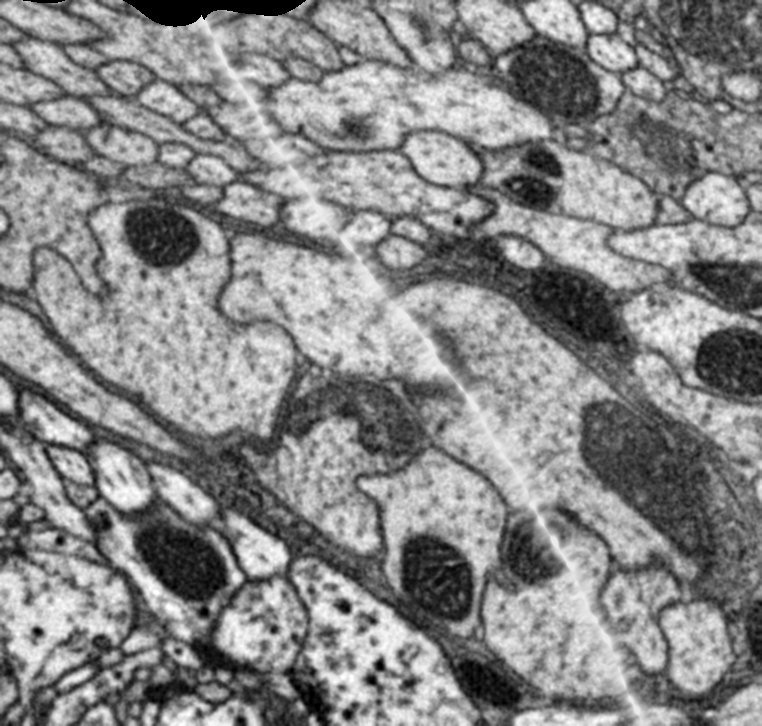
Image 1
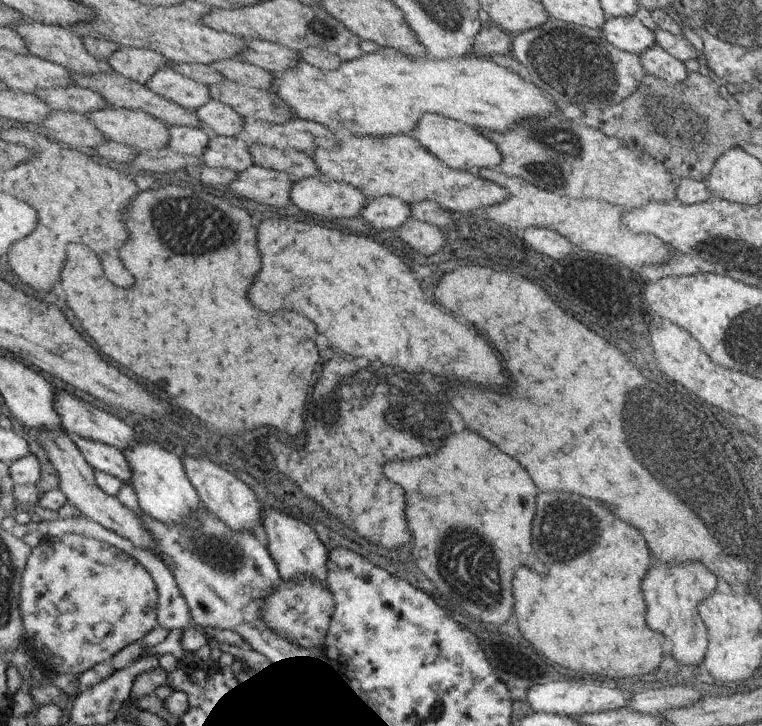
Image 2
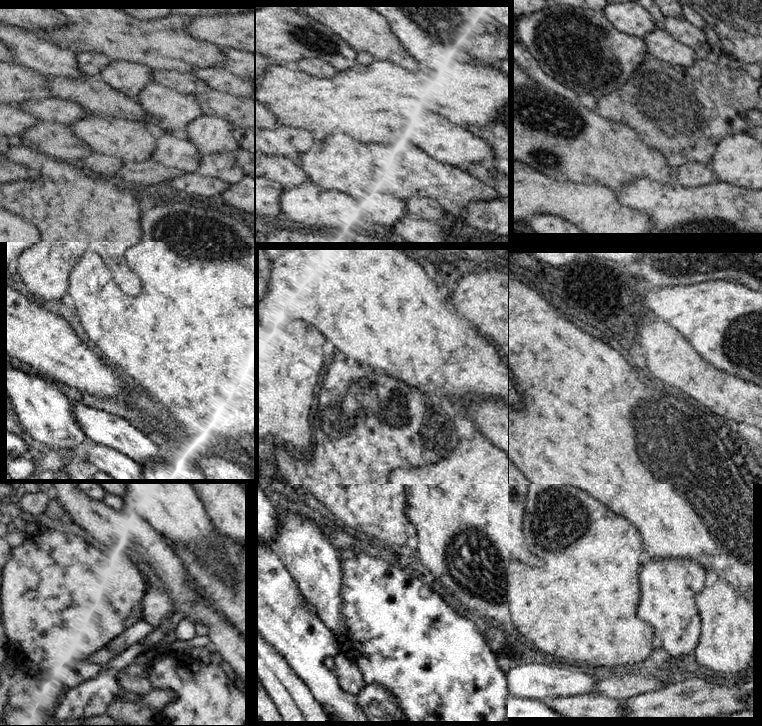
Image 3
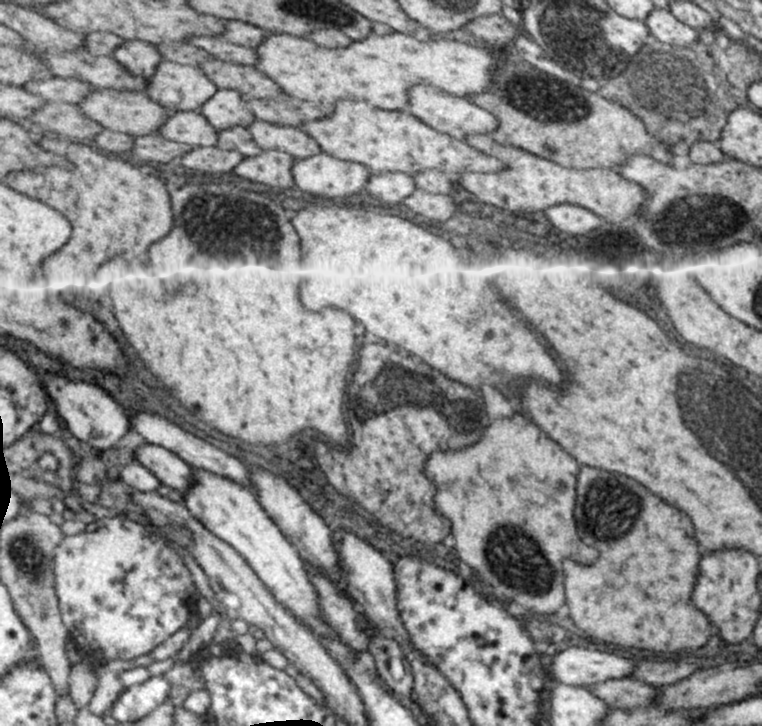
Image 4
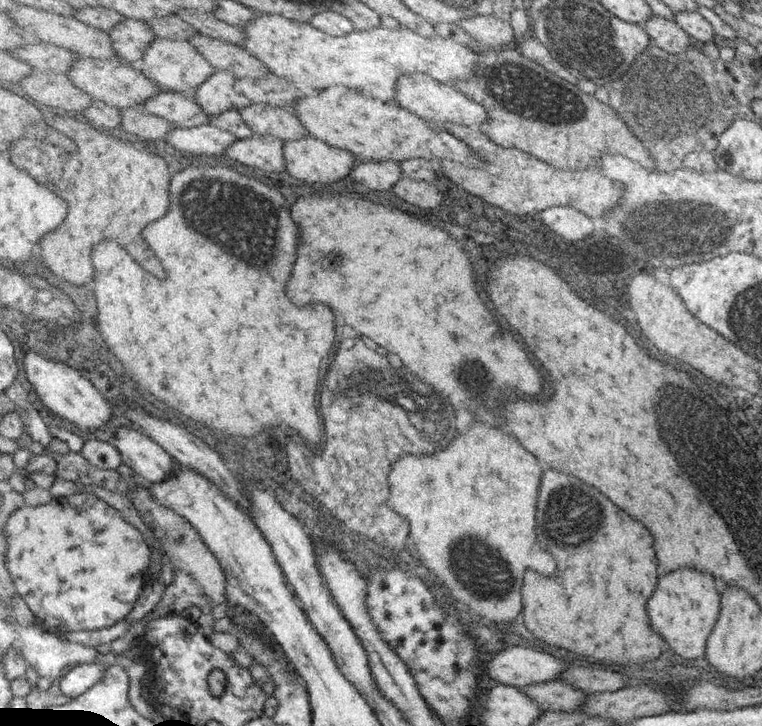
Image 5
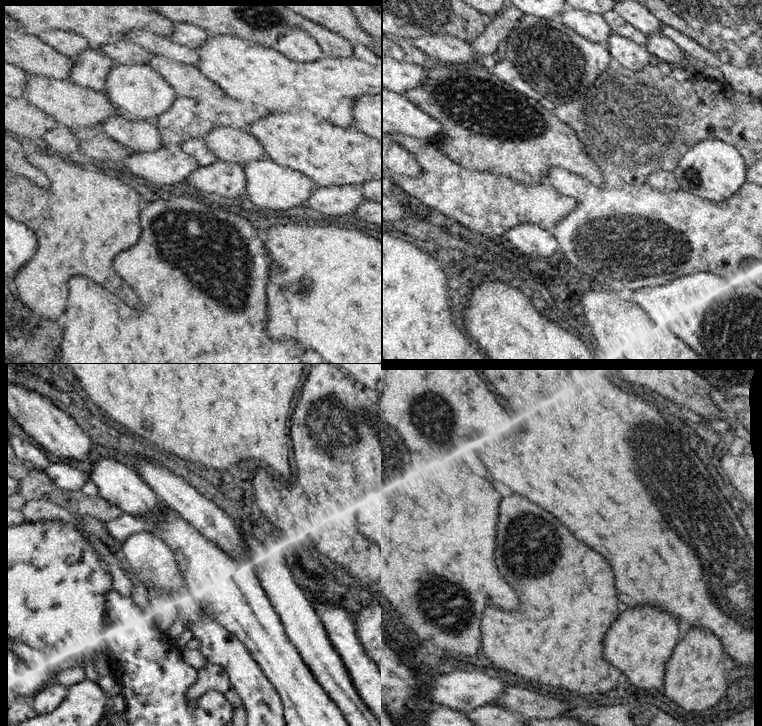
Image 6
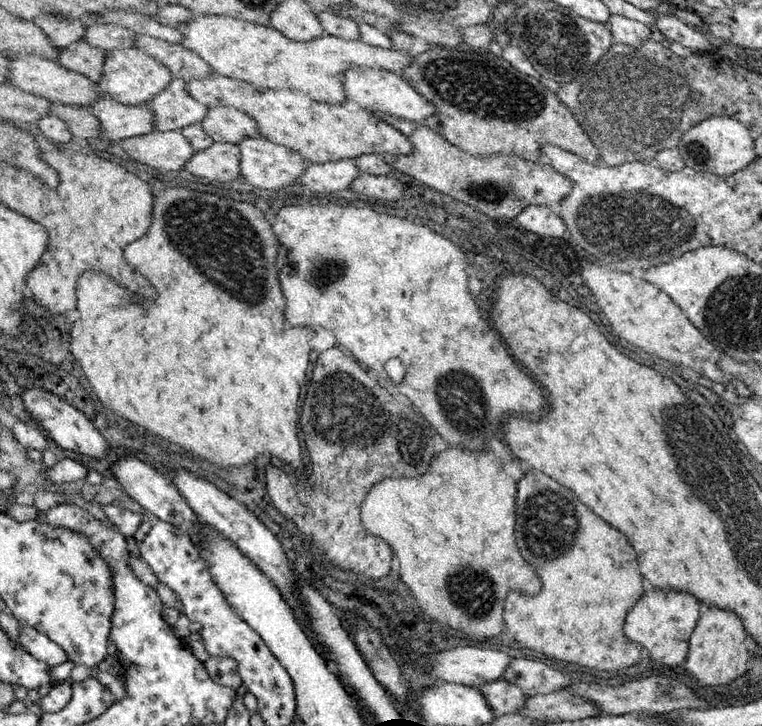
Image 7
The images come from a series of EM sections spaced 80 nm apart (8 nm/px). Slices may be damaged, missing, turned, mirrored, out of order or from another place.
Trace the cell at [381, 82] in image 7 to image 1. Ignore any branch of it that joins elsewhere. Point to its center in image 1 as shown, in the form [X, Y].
[441, 159]

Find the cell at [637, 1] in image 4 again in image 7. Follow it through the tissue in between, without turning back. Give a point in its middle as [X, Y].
[590, 6]

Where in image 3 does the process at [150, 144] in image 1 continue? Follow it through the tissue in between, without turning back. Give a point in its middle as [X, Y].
[129, 140]

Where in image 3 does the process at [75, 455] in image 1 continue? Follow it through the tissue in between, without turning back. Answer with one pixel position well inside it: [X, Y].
[128, 473]

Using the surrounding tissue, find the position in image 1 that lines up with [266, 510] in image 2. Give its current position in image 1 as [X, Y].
[236, 526]

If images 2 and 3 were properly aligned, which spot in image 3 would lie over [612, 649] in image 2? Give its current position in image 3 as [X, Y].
[605, 634]

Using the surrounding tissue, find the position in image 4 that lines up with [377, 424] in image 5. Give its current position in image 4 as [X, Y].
[407, 432]

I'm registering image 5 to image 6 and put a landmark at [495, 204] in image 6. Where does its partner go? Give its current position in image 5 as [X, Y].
[531, 185]

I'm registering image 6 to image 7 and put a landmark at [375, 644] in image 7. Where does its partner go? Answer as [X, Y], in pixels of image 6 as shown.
[366, 658]

